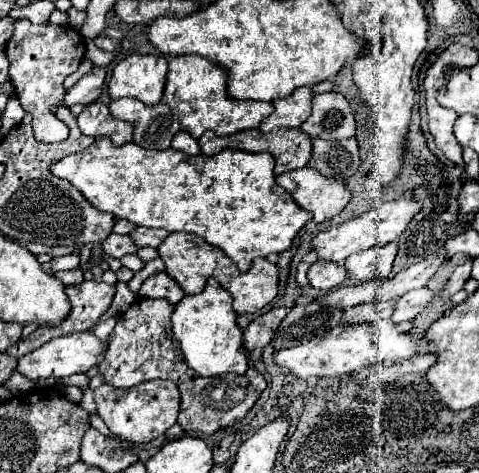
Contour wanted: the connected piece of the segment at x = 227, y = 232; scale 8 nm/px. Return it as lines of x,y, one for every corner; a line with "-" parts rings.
98,136
86,150
50,166
54,176
68,180
94,208
146,228
192,232
220,248
242,272
254,258
290,248
292,238
312,218
292,198
276,190
272,170
270,154
222,150
210,158
186,156
172,148
146,150
134,142
112,146
106,136

